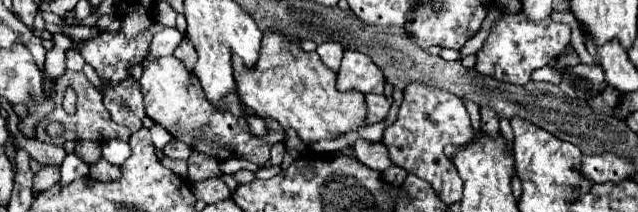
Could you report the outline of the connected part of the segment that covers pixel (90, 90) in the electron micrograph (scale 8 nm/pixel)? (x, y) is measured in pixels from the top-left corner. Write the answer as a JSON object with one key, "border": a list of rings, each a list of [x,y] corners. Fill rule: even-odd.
{"border":[[[68,70],[62,78],[58,78],[58,82],[54,82],[54,92],[56,92],[56,94],[54,94],[56,108],[54,108],[54,112],[50,114],[50,118],[46,118],[44,122],[38,124],[38,130],[36,130],[36,138],[38,138],[38,140],[50,142],[50,144],[56,144],[56,146],[62,146],[66,140],[74,140],[74,142],[78,142],[78,140],[92,140],[92,142],[104,140],[104,142],[108,142],[108,140],[114,140],[114,138],[120,138],[120,140],[128,140],[128,138],[130,138],[130,132],[126,130],[126,126],[118,126],[116,122],[112,122],[108,110],[104,108],[102,94],[88,82],[88,78],[84,76],[84,72],[72,72],[72,70]],[[66,88],[72,88],[72,90],[76,92],[76,96],[78,96],[74,116],[68,116],[68,114],[64,112],[64,108],[62,108],[62,98],[64,98]],[[52,122],[60,122],[60,124],[64,126],[64,132],[62,132],[58,138],[48,136],[48,132],[46,132],[46,126],[52,124]]]}

